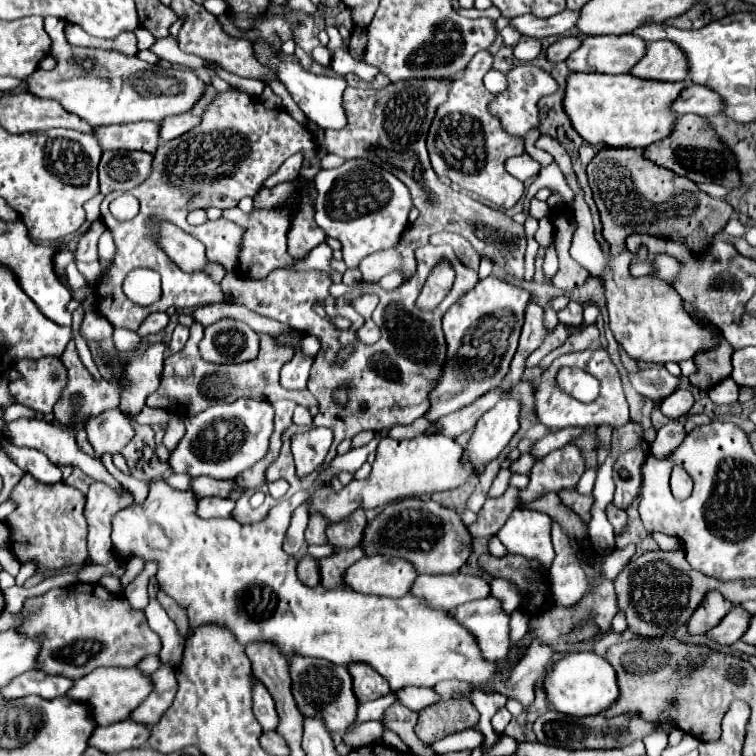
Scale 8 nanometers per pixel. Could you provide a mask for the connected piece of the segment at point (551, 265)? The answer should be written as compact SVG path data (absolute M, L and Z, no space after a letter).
M554 241L546 247L546 257L544 257L544 277L546 279L552 279L556 275L556 269L558 269L558 257L556 257L556 251L554 251Z

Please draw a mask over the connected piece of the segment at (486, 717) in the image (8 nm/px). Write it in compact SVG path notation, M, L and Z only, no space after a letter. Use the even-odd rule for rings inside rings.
M476 691L476 693L472 693L470 695L470 701L474 703L474 707L478 709L478 713L480 713L480 729L484 729L484 727L490 727L490 733L484 733L486 735L486 743L492 743L494 739L496 739L496 731L492 729L492 725L490 725L490 719L498 713L498 709L502 709L504 705L506 705L506 697L504 695L498 695L498 693L490 693L490 695L486 695L486 693L480 693L480 691Z

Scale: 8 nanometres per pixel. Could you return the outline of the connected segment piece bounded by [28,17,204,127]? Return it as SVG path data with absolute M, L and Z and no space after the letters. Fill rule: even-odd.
M44 17L46 33L52 39L52 57L56 59L56 69L42 71L36 69L28 77L28 91L42 99L56 99L68 113L78 115L86 123L98 127L98 125L110 125L110 123L134 123L134 121L162 121L168 115L186 113L192 109L192 105L200 99L204 91L204 83L194 75L190 69L178 69L170 67L164 69L160 65L150 65L140 61L136 55L126 55L120 51L108 51L108 49L92 49L92 47L72 47L68 39L64 37L64 21L56 17Z

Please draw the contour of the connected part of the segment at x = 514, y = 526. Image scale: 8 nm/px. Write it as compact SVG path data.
M515 509L503 527L498 539L508 553L540 559L544 571L550 569L554 559L552 547L552 519L544 513L530 509Z

